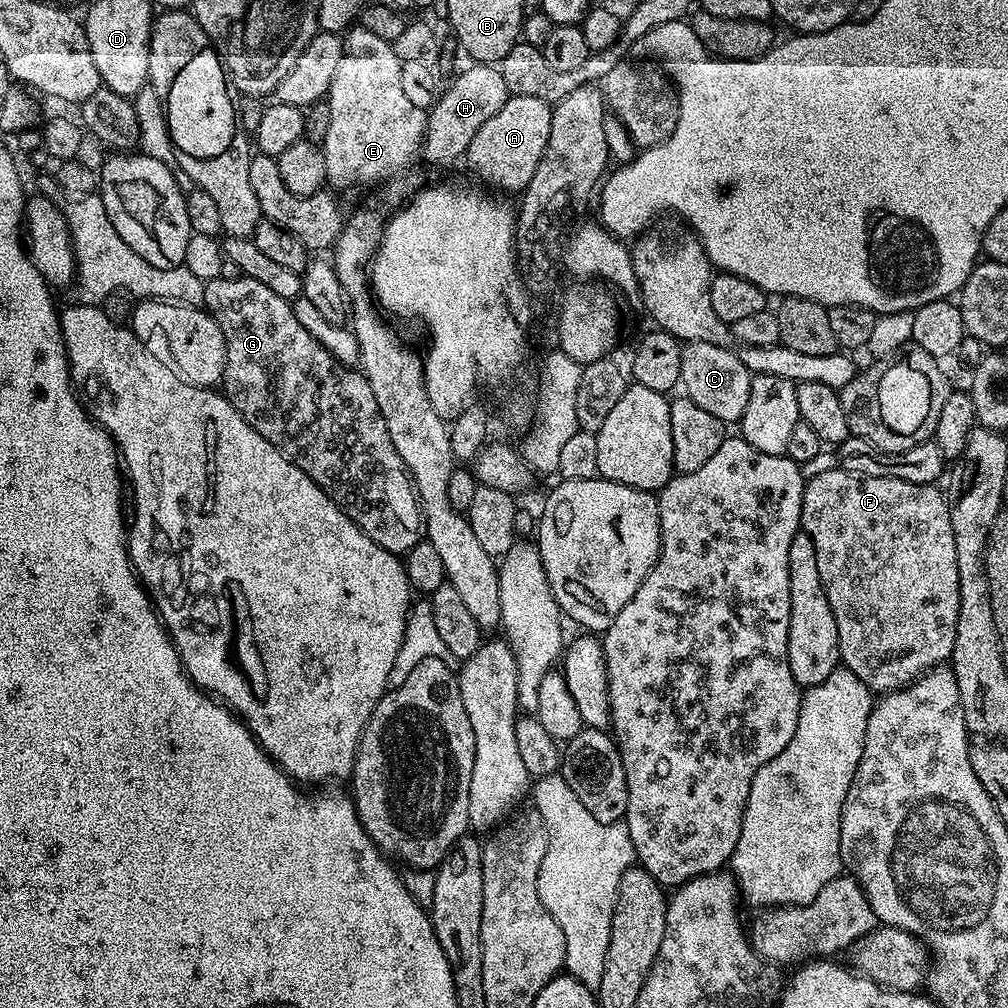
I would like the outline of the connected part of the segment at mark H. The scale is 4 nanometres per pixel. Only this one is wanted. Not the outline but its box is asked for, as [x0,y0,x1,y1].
[422,63,509,164]

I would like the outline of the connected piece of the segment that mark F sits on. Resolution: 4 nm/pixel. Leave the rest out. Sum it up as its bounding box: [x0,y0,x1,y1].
[800,467,958,694]

